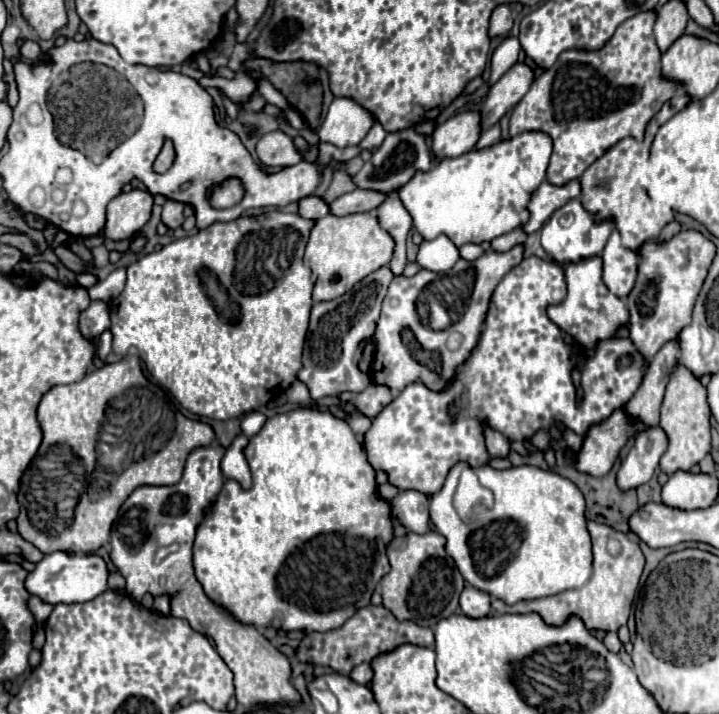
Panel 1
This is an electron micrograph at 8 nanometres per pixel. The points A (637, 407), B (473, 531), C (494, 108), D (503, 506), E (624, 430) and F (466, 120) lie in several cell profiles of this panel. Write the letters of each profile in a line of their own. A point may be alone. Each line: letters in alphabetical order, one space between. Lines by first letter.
A
B D
C
E
F

